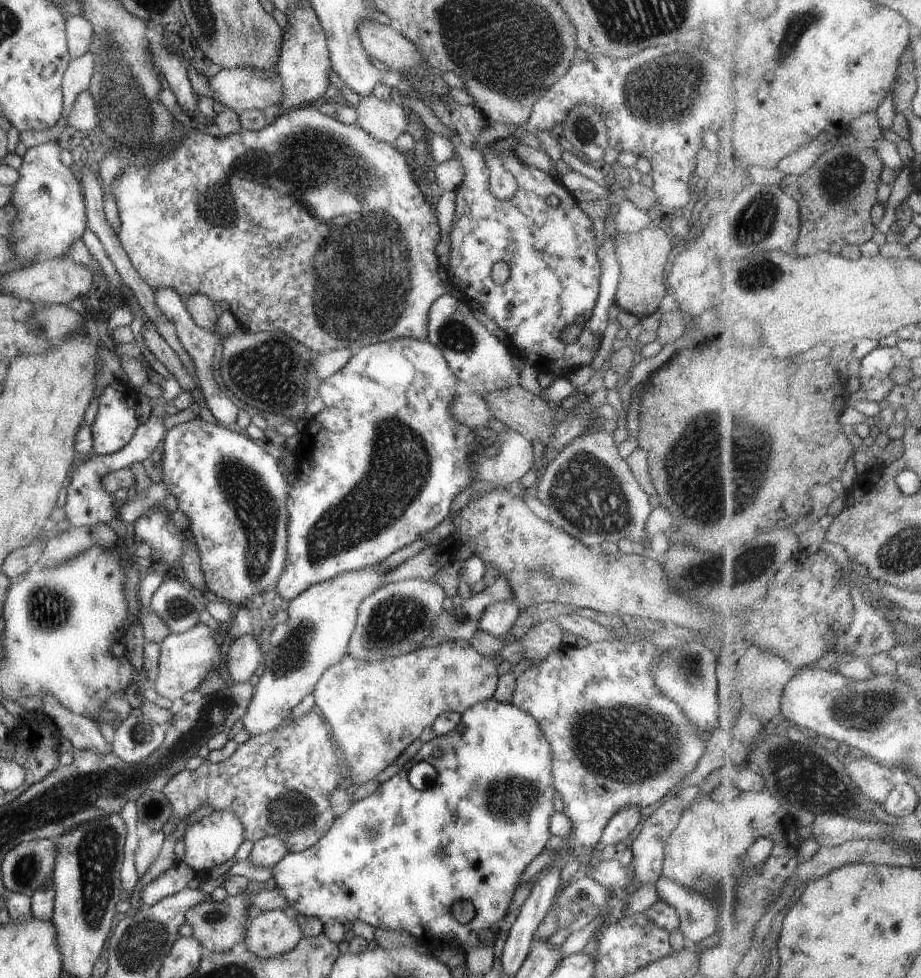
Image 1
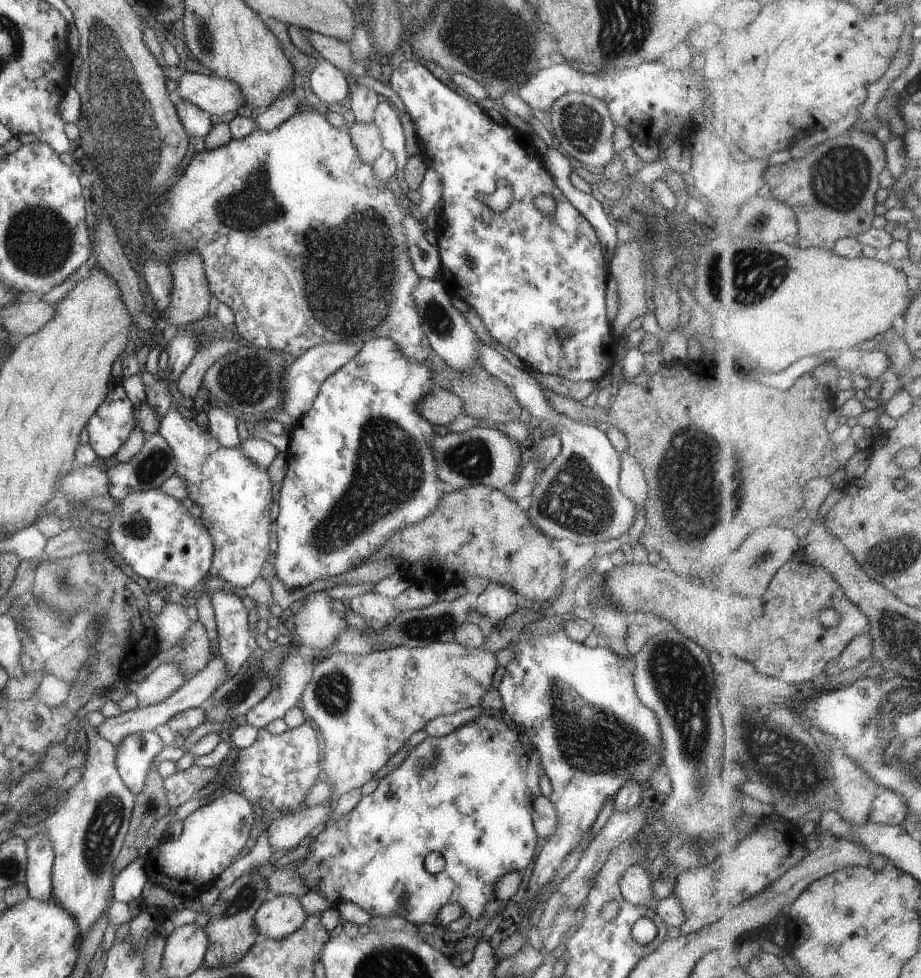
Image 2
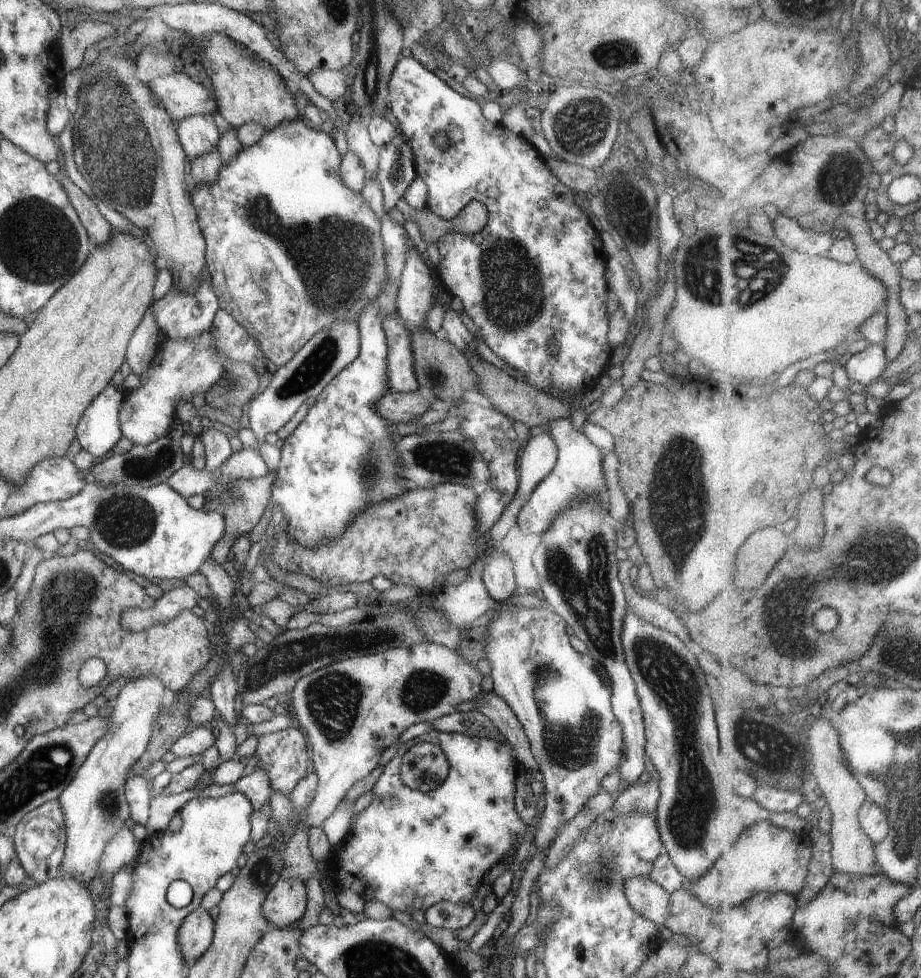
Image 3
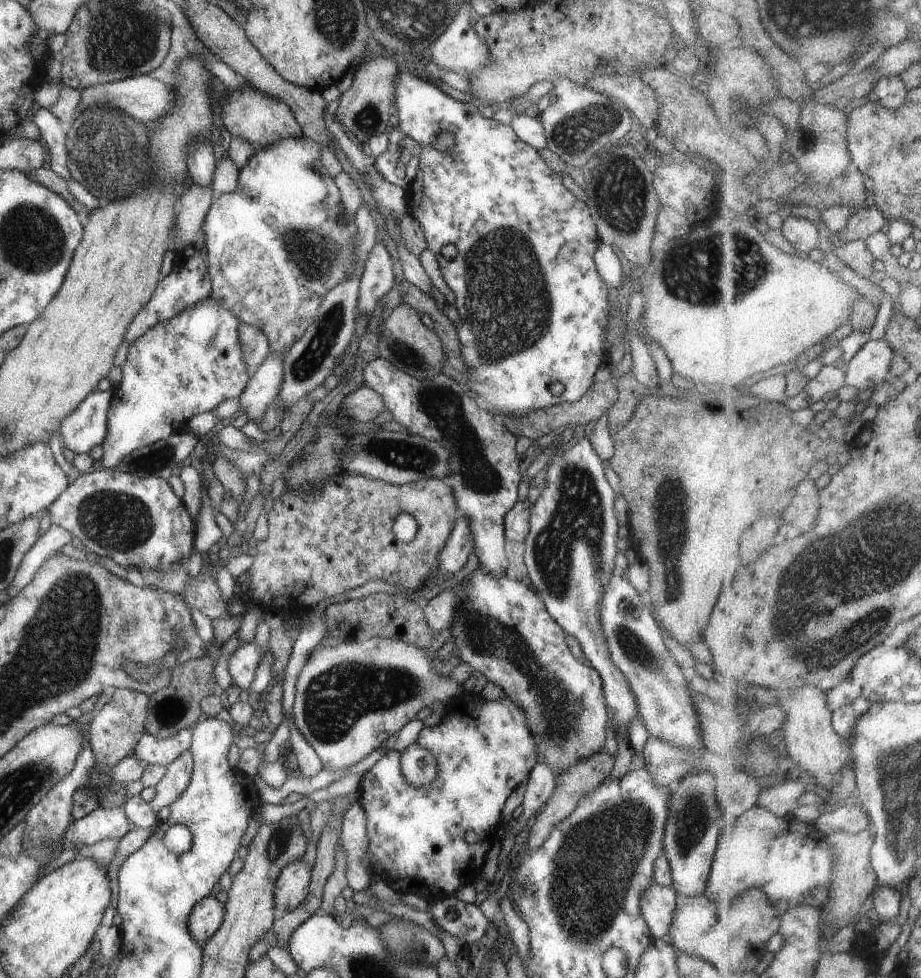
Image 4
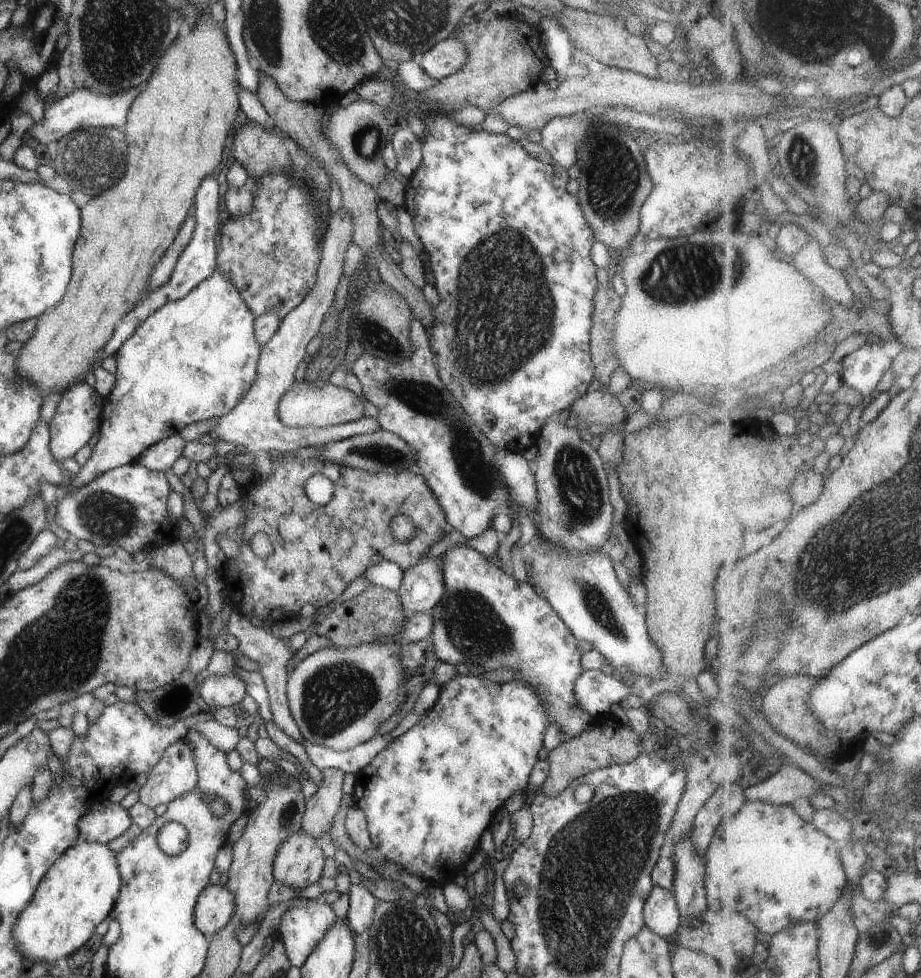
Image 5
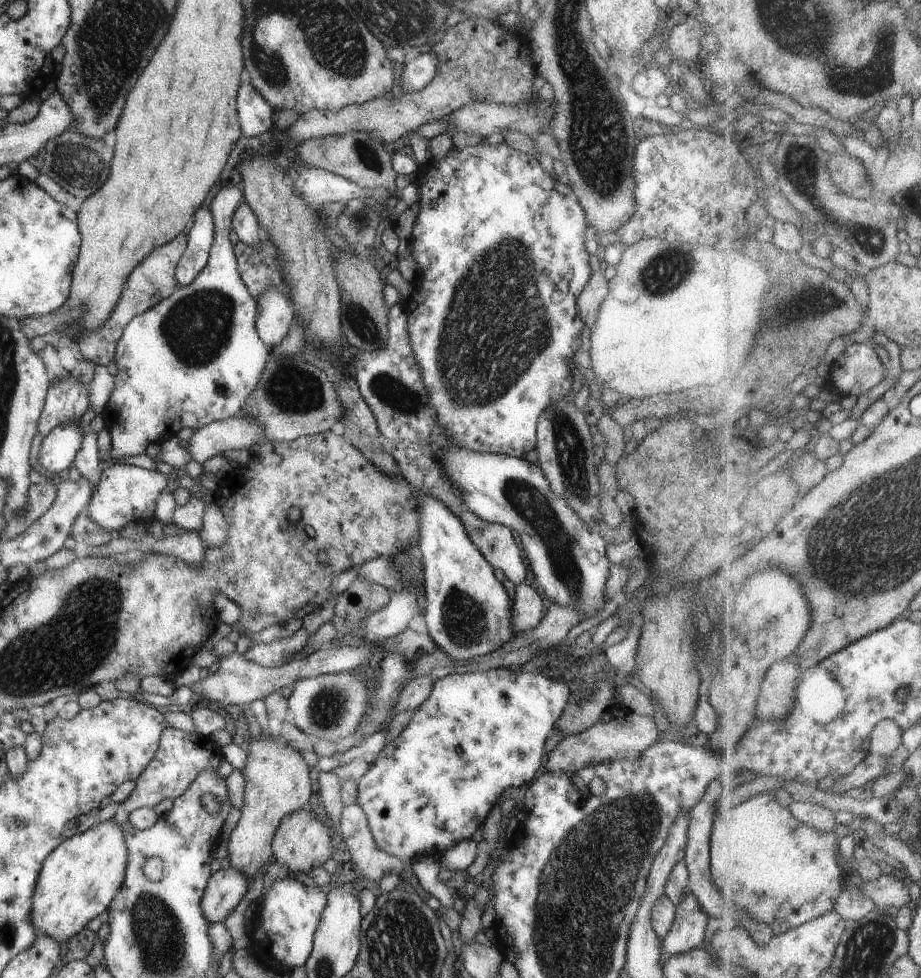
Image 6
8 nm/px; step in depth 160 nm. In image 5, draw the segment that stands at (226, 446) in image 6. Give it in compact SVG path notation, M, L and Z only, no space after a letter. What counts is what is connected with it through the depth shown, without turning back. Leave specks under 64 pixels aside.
M339 207L329 214L326 222L326 231L321 242L320 261L316 272L315 284L302 298L302 301L292 308L281 320L275 334L260 346L258 361L256 362L256 377L241 397L241 400L233 408L224 414L219 423L213 427L209 434L213 435L218 442L225 440L234 442L235 446L243 446L247 452L292 453L298 448L320 447L328 442L341 440L356 434L372 433L379 430L377 420L371 417L359 417L340 425L328 427L288 427L278 419L277 409L279 399L285 394L293 382L293 372L299 362L306 355L307 342L317 335L325 311L334 300L333 292L339 282L343 266L343 254L347 244L352 242L352 220L348 212Z

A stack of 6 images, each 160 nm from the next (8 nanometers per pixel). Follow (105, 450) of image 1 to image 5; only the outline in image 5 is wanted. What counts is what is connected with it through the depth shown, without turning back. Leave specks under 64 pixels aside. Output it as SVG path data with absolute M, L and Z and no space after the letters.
M85 382L75 383L60 394L60 400L48 426L49 450L53 458L60 462L73 456L79 448L87 445L100 425L101 402L97 402L96 392Z

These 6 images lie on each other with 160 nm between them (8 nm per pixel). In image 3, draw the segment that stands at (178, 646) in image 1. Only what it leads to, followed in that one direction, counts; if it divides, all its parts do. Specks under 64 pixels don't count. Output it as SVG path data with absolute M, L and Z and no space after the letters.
M143 677L138 682L127 682L111 702L113 711L107 717L106 733L91 747L73 778L64 785L58 796L66 836L59 876L71 877L88 885L98 872L98 860L108 840L118 830L131 824L124 782L133 764L146 749L154 715L158 713L167 693L158 678Z

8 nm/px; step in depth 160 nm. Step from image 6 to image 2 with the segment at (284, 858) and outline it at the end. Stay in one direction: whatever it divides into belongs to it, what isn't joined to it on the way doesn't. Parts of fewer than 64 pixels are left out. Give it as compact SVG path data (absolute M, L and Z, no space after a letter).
M271 896L255 912L254 926L260 938L281 940L303 924L307 913L295 896Z

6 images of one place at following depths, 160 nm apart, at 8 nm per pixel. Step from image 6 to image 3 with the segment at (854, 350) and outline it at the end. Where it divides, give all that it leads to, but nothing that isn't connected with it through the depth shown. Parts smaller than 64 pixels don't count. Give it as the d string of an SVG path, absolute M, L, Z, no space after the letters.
M871 344L866 349L851 355L845 368L850 382L857 381L870 385L873 380L882 376L887 365L886 349L881 345Z

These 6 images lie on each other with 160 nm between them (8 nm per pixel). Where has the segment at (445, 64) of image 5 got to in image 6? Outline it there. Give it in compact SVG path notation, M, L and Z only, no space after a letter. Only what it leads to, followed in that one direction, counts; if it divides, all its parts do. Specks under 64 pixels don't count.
M431 51L419 55L401 70L400 85L403 92L415 92L423 88L437 72L438 60Z

